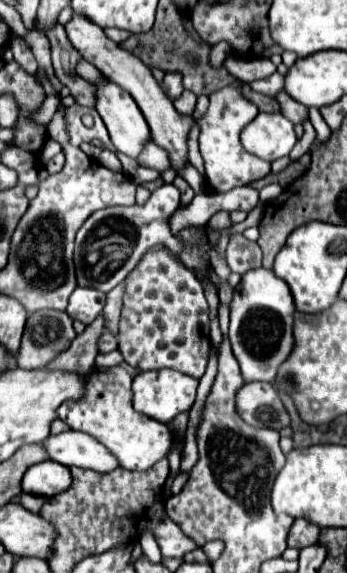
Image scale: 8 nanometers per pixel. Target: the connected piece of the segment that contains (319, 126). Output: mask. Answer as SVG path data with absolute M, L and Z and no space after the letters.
M309 108L309 118L311 118L311 122L313 122L313 127L316 132L316 139L310 149L311 153L312 150L327 142L327 138L331 136L331 130L329 130L329 126L323 122L323 116L319 114L317 108Z

